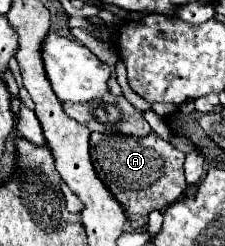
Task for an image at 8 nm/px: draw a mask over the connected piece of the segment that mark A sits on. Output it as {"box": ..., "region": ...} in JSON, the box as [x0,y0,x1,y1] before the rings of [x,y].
{"box":[91,132,187,230],"region":[[[93,132],[91,160],[99,178],[123,204],[135,230],[147,226],[147,214],[151,210],[165,210],[169,204],[177,202],[187,188],[183,174],[183,152],[167,140],[161,140],[155,132],[145,138]]]}

